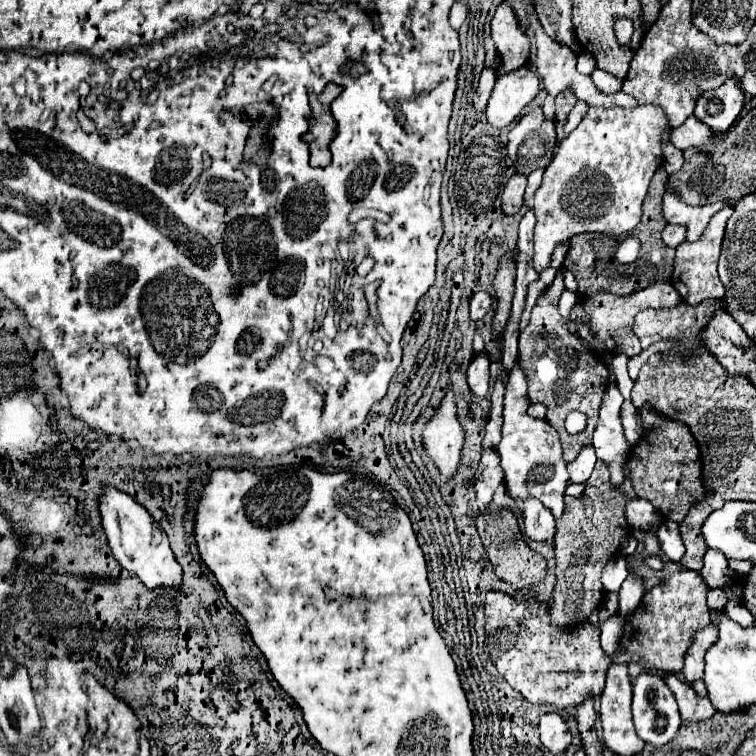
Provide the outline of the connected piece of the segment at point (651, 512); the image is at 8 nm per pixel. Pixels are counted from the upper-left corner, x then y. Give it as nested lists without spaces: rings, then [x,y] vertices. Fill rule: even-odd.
[[[641,497],[629,499],[625,503],[625,517],[629,525],[637,525],[637,527],[643,527],[649,521],[661,521],[661,515],[655,511],[655,507],[651,507],[651,503]]]

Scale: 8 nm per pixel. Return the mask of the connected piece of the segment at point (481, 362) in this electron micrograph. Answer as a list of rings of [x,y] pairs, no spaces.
[[[479,353],[473,357],[473,361],[469,363],[467,369],[467,381],[471,391],[477,397],[485,397],[489,391],[489,355],[487,353]]]

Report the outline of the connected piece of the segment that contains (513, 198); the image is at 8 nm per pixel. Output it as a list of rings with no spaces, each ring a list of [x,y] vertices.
[[[513,175],[509,179],[509,183],[505,187],[505,193],[503,193],[503,211],[507,215],[519,213],[519,209],[523,207],[525,187],[527,187],[527,177],[525,175]]]

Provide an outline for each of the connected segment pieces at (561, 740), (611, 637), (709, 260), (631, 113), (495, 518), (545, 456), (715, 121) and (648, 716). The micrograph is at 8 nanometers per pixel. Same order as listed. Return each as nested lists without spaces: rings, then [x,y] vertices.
[[[543,713],[541,723],[541,741],[551,753],[563,753],[571,745],[571,733],[567,723],[559,713]]]
[[[617,615],[609,617],[605,623],[601,623],[601,647],[605,649],[607,655],[615,653],[621,633],[623,633],[623,625],[617,623]]]
[[[723,207],[719,213],[715,213],[707,225],[707,229],[703,231],[703,235],[699,237],[699,241],[691,243],[691,241],[683,241],[677,247],[677,255],[675,255],[675,269],[671,275],[673,287],[679,291],[679,295],[683,297],[685,303],[689,305],[699,305],[705,299],[721,299],[725,297],[725,287],[717,275],[717,261],[719,261],[719,253],[721,253],[721,241],[725,235],[725,223],[731,217],[733,207]]]
[[[637,105],[633,109],[589,107],[587,115],[575,131],[557,147],[553,161],[547,165],[543,183],[535,193],[535,271],[543,271],[551,263],[551,251],[561,239],[595,231],[605,235],[623,235],[637,227],[641,219],[641,203],[649,189],[653,173],[663,165],[663,131],[671,129],[667,113],[655,105]]]
[[[487,505],[483,511],[477,513],[477,531],[479,531],[479,537],[483,541],[485,553],[487,553],[489,561],[491,561],[491,565],[501,581],[511,583],[519,591],[521,587],[537,583],[545,577],[545,571],[547,571],[545,557],[527,545],[521,529],[519,529],[517,517],[513,515],[511,509]]]
[[[519,363],[511,369],[505,383],[505,411],[503,411],[503,439],[497,447],[501,455],[501,467],[505,471],[507,491],[513,499],[527,499],[527,495],[535,495],[545,507],[553,511],[559,519],[564,512],[565,489],[569,483],[567,463],[563,459],[559,433],[541,419],[533,419],[527,415],[529,397],[527,397],[527,377]]]
[[[737,79],[725,81],[719,89],[707,91],[699,97],[695,117],[715,133],[727,131],[743,109],[745,95]]]
[[[641,673],[633,685],[633,723],[639,739],[651,745],[667,745],[681,727],[681,713],[675,701],[675,695],[667,687],[665,679],[659,673]]]

